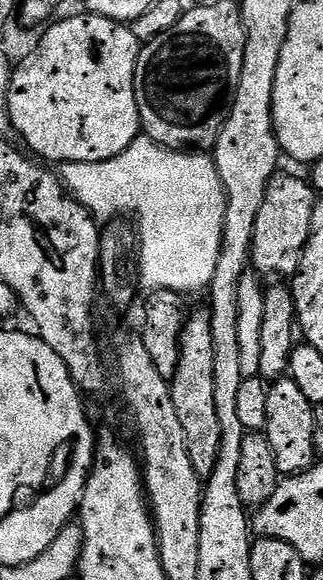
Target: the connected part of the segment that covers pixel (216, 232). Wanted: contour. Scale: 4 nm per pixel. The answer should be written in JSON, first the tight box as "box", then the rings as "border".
{"box":[58,136,227,292],"border":[[[140,136],[135,139],[121,156],[113,156],[104,162],[65,162],[58,167],[58,177],[64,186],[67,187],[67,193],[72,198],[78,200],[86,210],[90,210],[99,220],[115,220],[120,216],[131,216],[127,214],[136,214],[139,217],[137,221],[137,261],[139,263],[138,281],[141,283],[144,291],[154,292],[156,290],[169,290],[176,284],[174,282],[187,282],[190,278],[203,278],[209,280],[213,272],[217,272],[217,260],[223,247],[223,225],[225,224],[225,212],[227,211],[227,189],[221,184],[221,176],[215,167],[214,157],[208,156],[203,152],[184,152],[182,150],[168,150],[166,146],[158,146],[152,138]]]}

